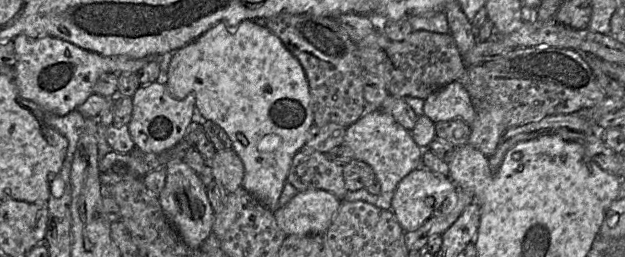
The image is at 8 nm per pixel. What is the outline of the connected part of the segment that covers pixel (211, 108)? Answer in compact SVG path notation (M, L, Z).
M251 20L233 26L218 22L196 40L171 54L166 74L163 78L158 77L156 82L165 84L176 99L184 99L194 93L198 112L226 132L232 149L242 160L242 187L274 213L278 226L286 235L324 234L327 231L341 205L341 200L334 194L322 189L298 191L285 206L279 207L292 158L305 145L307 132L313 125L313 111L303 67L274 33Z

